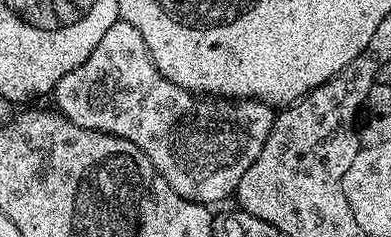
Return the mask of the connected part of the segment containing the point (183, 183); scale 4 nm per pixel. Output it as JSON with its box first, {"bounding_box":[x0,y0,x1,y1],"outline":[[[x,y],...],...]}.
{"bounding_box":[54,19,277,206],"outline":[[[121,19],[116,20],[114,26],[110,26],[110,30],[106,30],[102,42],[98,42],[98,46],[94,46],[94,54],[90,54],[90,58],[86,58],[86,62],[82,62],[82,66],[70,70],[70,74],[66,74],[66,78],[62,78],[62,82],[58,82],[54,99],[56,99],[55,111],[70,122],[74,122],[83,128],[108,132],[112,136],[134,142],[134,146],[138,146],[138,150],[142,150],[142,154],[146,154],[146,158],[150,158],[152,165],[160,171],[162,178],[166,178],[168,185],[179,196],[205,206],[213,206],[212,204],[226,199],[227,196],[231,197],[235,193],[238,182],[242,182],[242,174],[246,174],[246,170],[250,170],[250,166],[254,166],[258,154],[262,154],[262,146],[266,146],[266,138],[270,138],[270,130],[277,118],[273,105],[263,104],[261,100],[251,98],[209,98],[204,94],[190,93],[182,86],[170,82],[154,66],[154,62],[146,50],[146,42],[142,42],[142,34],[138,34],[138,30],[134,30],[134,26],[130,26],[130,22]]]}

